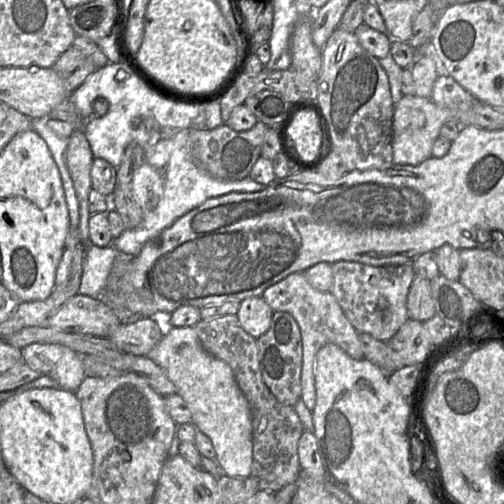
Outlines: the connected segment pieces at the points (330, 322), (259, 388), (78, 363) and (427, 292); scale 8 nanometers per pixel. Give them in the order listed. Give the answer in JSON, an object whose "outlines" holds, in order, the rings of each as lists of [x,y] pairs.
{"outlines":[[[[295,272],[268,287],[261,297],[274,312],[290,313],[299,325],[302,338],[301,399],[312,411],[316,404],[315,359],[318,351],[332,343],[342,348],[355,360],[364,359],[359,333],[350,323],[341,306],[331,292],[321,292],[313,288],[303,272]]],[[[236,314],[200,319],[194,328],[203,348],[232,368],[236,382],[248,400],[252,415],[253,447],[250,477],[256,481],[258,490],[277,492],[295,483],[301,471],[298,442],[304,427],[294,406],[280,403],[263,381],[257,340],[243,329]]],[[[31,343],[21,349],[21,354],[30,368],[52,378],[63,389],[75,392],[85,378],[82,357],[67,346]]],[[[415,275],[407,296],[409,319],[425,322],[436,314],[430,280]]]]}

